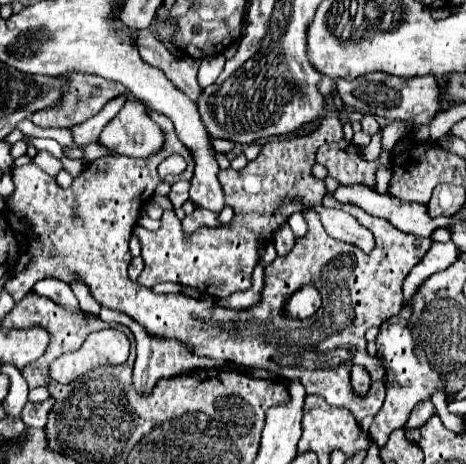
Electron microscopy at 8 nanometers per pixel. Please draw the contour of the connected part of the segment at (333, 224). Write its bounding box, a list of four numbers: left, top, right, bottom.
[133,111,374,299]

